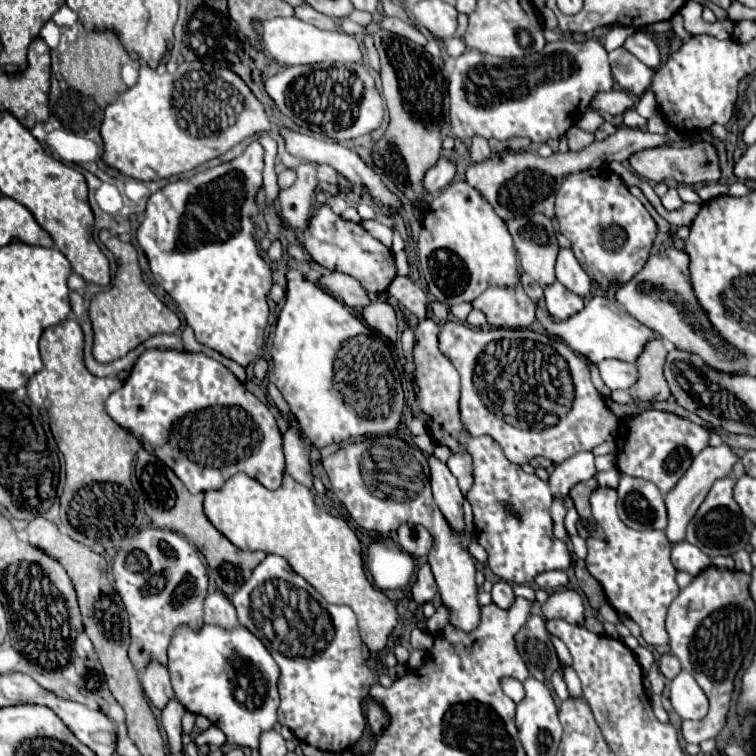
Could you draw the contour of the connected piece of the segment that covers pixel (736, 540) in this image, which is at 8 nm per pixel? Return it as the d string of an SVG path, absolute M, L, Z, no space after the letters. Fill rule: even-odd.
M732 478L716 480L714 486L710 488L706 500L700 504L696 516L690 520L688 530L686 530L686 540L690 544L696 544L710 558L714 558L714 556L730 556L730 554L742 550L750 540L752 522L742 514L742 510L734 502L732 486L734 486Z

